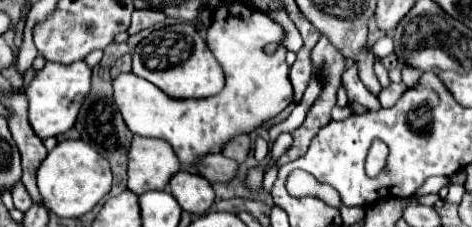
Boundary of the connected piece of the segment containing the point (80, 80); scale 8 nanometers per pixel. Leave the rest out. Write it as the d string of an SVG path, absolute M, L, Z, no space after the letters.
M76 61L68 67L60 63L46 63L42 71L38 71L28 85L28 111L30 111L30 125L40 135L40 139L56 137L60 133L66 133L74 127L76 117L80 113L80 107L90 93L90 79L92 69L86 65L86 61Z

